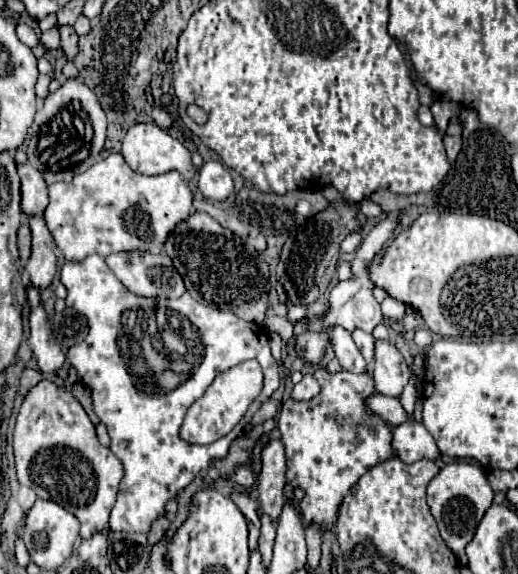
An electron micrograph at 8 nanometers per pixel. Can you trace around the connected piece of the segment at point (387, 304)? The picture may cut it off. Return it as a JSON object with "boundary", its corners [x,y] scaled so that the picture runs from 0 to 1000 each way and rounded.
{"boundary":[[[745,516],[737,523],[737,547],[749,551],[749,554],[776,554],[780,551],[780,530],[753,519],[753,516]]]}

